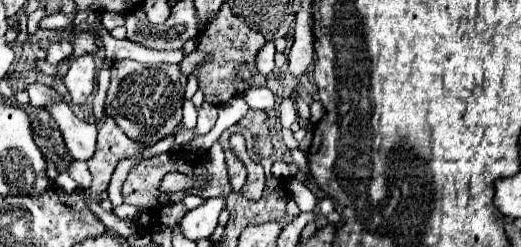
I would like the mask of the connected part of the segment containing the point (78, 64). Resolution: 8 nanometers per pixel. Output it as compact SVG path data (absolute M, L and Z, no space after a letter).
M92 53L72 59L72 65L64 77L64 85L74 105L82 105L90 97L94 89L94 77L96 77L96 65Z

